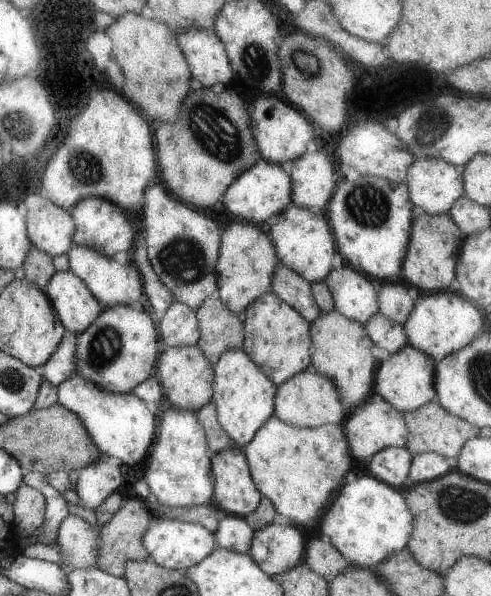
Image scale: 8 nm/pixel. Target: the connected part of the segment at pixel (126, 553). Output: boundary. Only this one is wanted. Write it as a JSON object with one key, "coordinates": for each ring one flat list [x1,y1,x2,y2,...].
{"coordinates":[[138,496,125,498,124,505,112,516,112,519,99,528,99,558,97,568,114,577,124,577,125,567,129,561,147,561,149,553,143,546,143,535,146,533,151,512]]}

